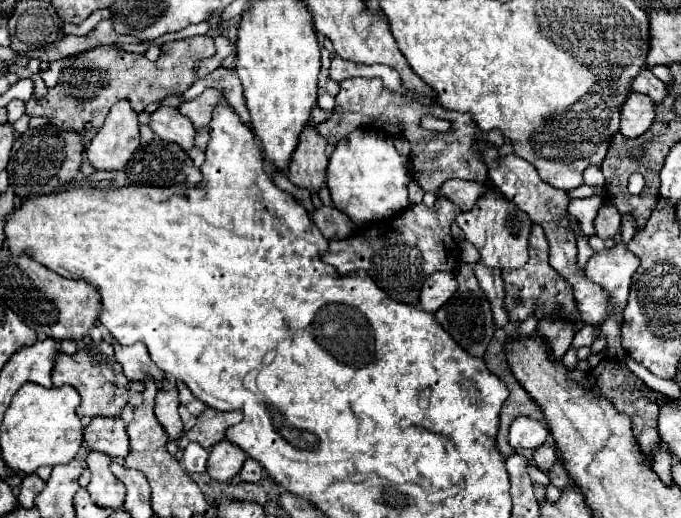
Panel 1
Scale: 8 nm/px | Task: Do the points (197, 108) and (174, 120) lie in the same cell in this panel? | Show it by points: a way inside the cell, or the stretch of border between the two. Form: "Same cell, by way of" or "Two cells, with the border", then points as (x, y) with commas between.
Two cells, with the border (178, 108), (179, 112), (189, 118), (193, 126), (195, 126), (194, 147)

